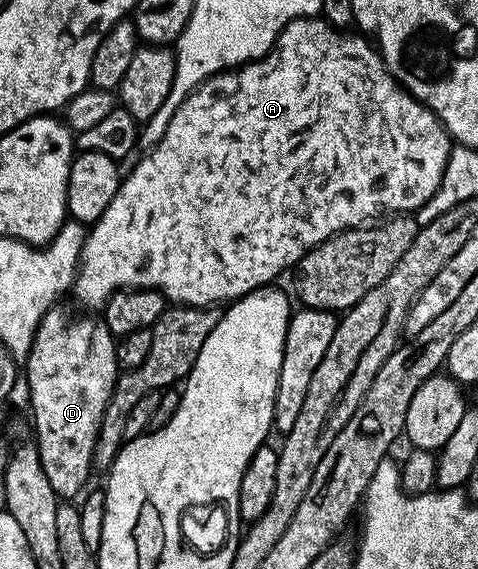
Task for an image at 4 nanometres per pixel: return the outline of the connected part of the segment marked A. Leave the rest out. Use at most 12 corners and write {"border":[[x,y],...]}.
{"border":[[365,35],[210,76],[72,296],[208,308],[417,213],[450,133]]}

